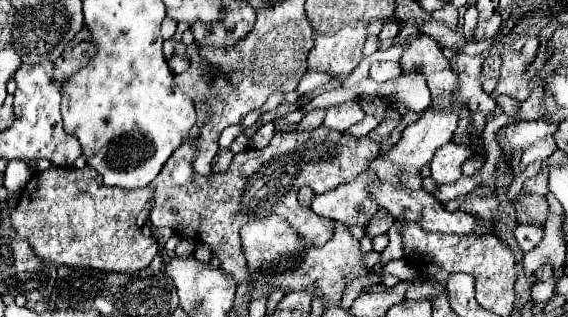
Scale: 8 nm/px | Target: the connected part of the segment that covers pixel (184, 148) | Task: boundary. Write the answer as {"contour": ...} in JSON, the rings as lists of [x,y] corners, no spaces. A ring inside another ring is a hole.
{"contour":[[[197,102],[195,112],[197,122],[189,130],[185,142],[173,152],[165,170],[161,170],[161,174],[151,182],[155,186],[155,196],[149,220],[153,228],[169,226],[181,238],[209,244],[213,254],[221,260],[221,270],[231,274],[237,282],[245,282],[249,276],[247,260],[239,242],[239,228],[245,222],[267,214],[279,214],[291,222],[299,236],[321,246],[331,238],[333,222],[303,208],[297,202],[299,188],[309,186],[315,192],[329,192],[341,184],[355,182],[379,156],[379,146],[369,136],[355,138],[321,126],[311,132],[275,132],[273,140],[263,150],[247,148],[235,154],[227,172],[199,176],[193,170],[195,140],[201,126],[209,120],[211,108],[207,102]]]}

